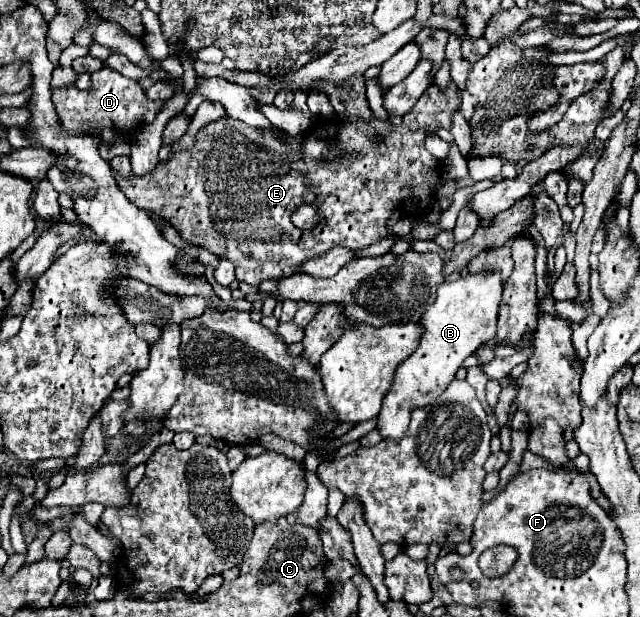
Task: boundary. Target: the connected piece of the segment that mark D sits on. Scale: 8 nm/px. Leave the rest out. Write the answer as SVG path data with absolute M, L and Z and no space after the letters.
M103 67L97 73L91 73L91 87L85 91L79 91L77 87L69 85L61 89L53 89L51 93L61 125L69 131L93 135L101 143L121 143L123 135L125 141L131 143L133 135L143 125L153 121L153 117L157 117L157 113L165 105L165 101L149 101L137 81L127 79L121 73L107 67Z

